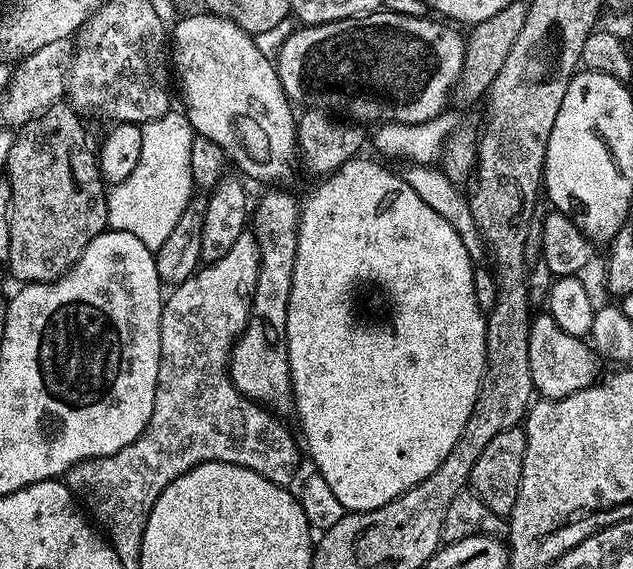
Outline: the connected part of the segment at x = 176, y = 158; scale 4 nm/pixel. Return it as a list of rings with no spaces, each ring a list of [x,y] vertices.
[[[169,110],[162,118],[141,127],[142,154],[138,166],[122,182],[111,185],[108,197],[108,228],[134,234],[147,248],[157,249],[174,230],[182,210],[194,195],[190,170],[190,146],[194,139],[192,123],[180,110]]]

